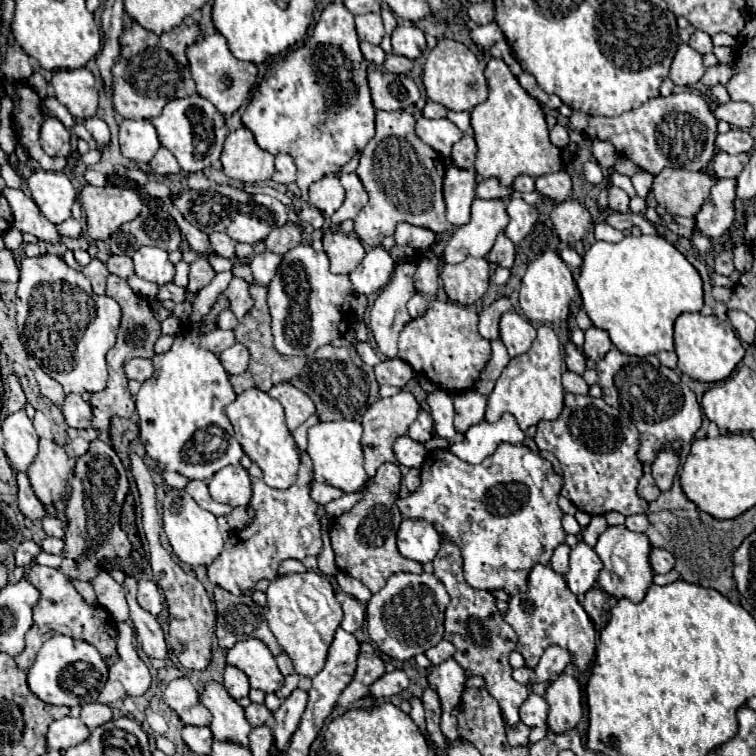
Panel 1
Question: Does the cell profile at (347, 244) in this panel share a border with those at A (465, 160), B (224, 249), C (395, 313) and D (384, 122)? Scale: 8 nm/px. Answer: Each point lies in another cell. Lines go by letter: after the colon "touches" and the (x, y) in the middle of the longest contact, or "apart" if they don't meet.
A: apart
B: apart
C: apart
D: touches (360, 240)

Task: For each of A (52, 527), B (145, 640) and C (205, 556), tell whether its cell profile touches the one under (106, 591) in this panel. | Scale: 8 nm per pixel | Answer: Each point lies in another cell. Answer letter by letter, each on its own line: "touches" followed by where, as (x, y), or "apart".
A: apart
B: touches (126, 601)
C: apart

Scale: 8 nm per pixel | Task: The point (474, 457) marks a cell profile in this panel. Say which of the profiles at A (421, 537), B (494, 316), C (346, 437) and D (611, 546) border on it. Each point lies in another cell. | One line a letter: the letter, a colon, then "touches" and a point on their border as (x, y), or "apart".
A: apart
B: apart
C: apart
D: apart

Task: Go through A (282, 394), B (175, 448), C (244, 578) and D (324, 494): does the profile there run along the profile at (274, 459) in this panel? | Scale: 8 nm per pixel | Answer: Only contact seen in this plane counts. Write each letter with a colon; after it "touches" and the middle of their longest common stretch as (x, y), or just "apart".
A: touches (283, 410)
B: touches (232, 425)
C: touches (288, 486)
D: apart

